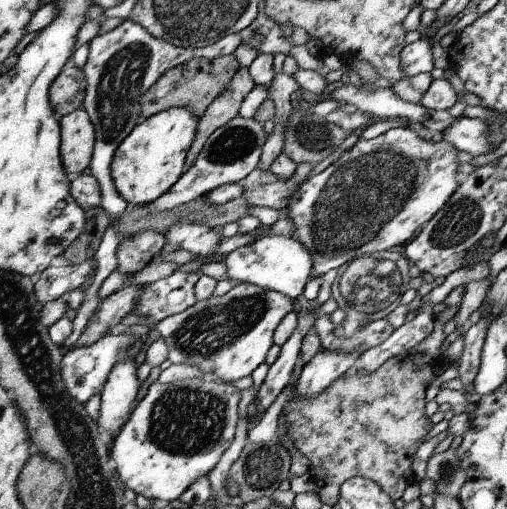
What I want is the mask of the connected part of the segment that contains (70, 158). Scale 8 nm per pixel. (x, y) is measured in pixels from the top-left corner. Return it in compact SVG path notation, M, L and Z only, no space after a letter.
M76 109L64 116L60 123L63 130L62 162L67 173L82 174L93 161L95 126L88 112Z

